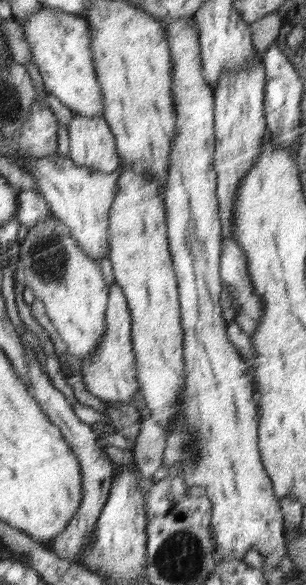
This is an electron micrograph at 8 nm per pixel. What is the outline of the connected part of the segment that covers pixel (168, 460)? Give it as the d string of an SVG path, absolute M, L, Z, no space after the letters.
M184 16L184 19L172 19L172 21L164 21L163 26L166 30L170 30L170 42L174 42L174 58L178 58L178 102L182 102L182 134L178 134L178 146L174 146L174 174L167 176L167 184L165 190L166 197L166 218L169 222L169 243L172 250L174 259L175 270L177 271L177 286L178 292L181 294L181 322L182 328L185 331L185 346L184 355L186 358L186 377L185 377L185 390L179 396L179 412L173 418L173 422L169 424L169 430L166 430L167 447L163 452L163 464L167 468L175 467L178 463L181 468L180 476L186 486L202 486L206 491L206 496L212 503L212 520L210 528L214 533L216 539L215 551L220 554L223 562L232 561L232 559L244 559L247 552L256 550L264 559L266 569L276 569L278 563L284 559L286 548L284 548L284 532L282 532L282 514L280 514L280 504L272 492L272 483L269 474L264 472L262 466L262 458L260 451L260 407L258 406L258 398L256 394L256 387L253 380L249 378L249 366L245 363L245 359L238 354L237 347L229 341L228 337L228 322L224 318L224 311L221 306L221 294L224 292L223 282L221 281L221 253L222 242L224 239L224 229L221 226L220 215L220 200L217 198L217 172L216 172L216 99L210 84L206 83L205 75L202 75L204 64L202 63L202 48L201 36L199 35L198 26L193 16Z

